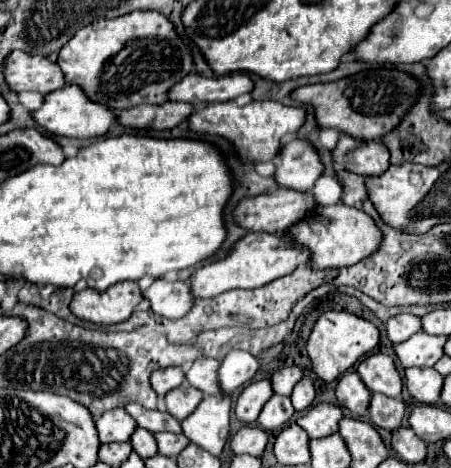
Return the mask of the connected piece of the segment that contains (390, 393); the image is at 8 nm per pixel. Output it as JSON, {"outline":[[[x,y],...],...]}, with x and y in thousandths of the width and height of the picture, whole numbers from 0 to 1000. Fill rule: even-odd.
{"outline":[[[827,754],[792,780],[792,797],[827,840],[858,848],[889,848],[894,810],[876,784],[876,771],[858,754]]]}

